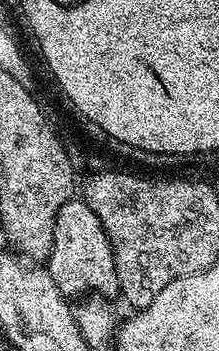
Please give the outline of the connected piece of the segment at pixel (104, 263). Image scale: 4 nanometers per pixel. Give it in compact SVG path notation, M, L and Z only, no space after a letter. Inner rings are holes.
M74 196L66 204L62 204L62 209L58 211L58 220L54 224L54 244L50 256L46 259L46 269L54 284L58 284L58 292L62 292L69 300L76 300L81 296L112 296L108 294L115 295L119 291L114 252L102 228L102 220L98 220L98 216L88 207L88 203L79 197Z

